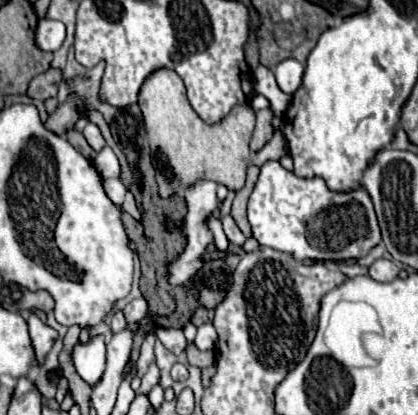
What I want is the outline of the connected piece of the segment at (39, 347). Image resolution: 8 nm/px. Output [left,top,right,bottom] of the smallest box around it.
[27,314,59,362]

